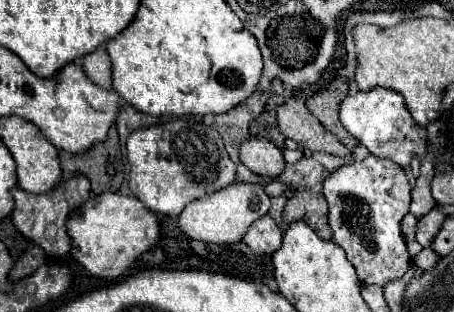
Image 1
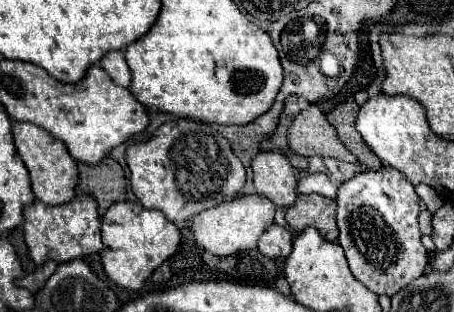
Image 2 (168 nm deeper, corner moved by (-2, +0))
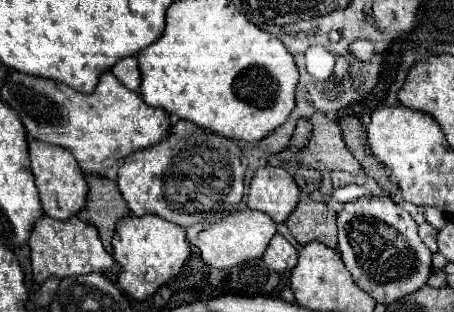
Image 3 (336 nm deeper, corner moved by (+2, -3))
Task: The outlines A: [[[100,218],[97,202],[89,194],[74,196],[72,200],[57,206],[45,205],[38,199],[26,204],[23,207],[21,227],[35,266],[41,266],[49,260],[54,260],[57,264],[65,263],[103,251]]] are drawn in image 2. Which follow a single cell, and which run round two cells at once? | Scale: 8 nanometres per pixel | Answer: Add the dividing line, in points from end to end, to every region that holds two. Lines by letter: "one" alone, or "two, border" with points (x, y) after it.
A: one

